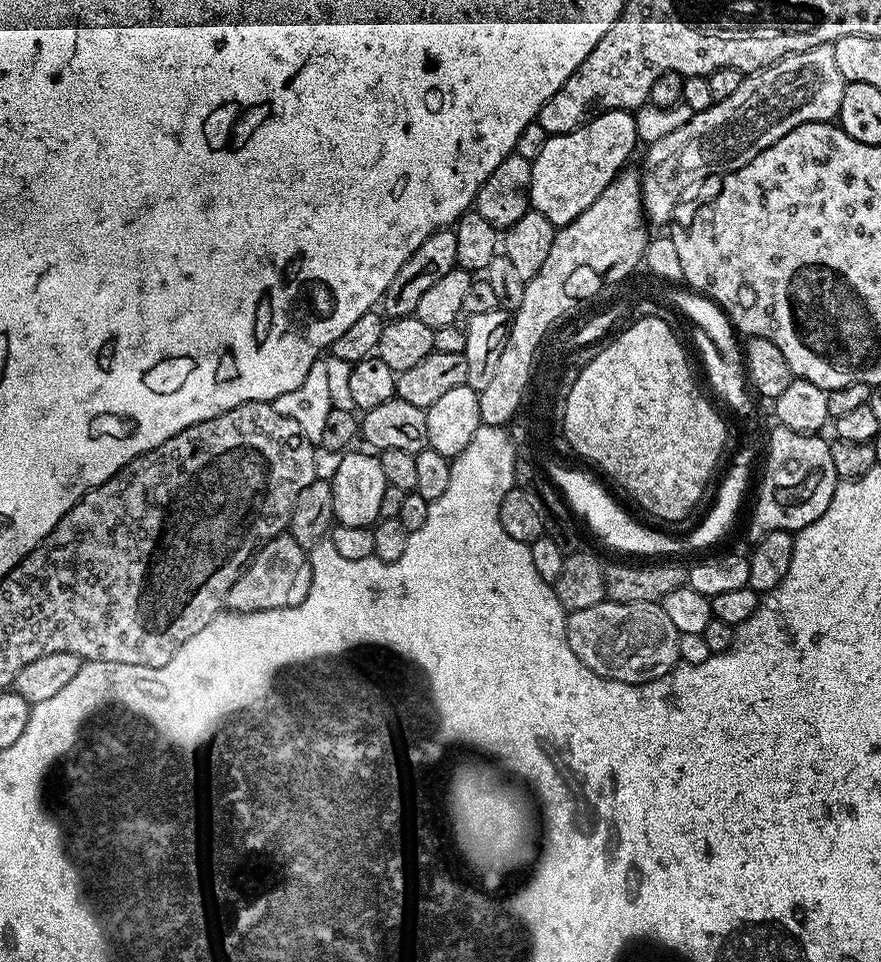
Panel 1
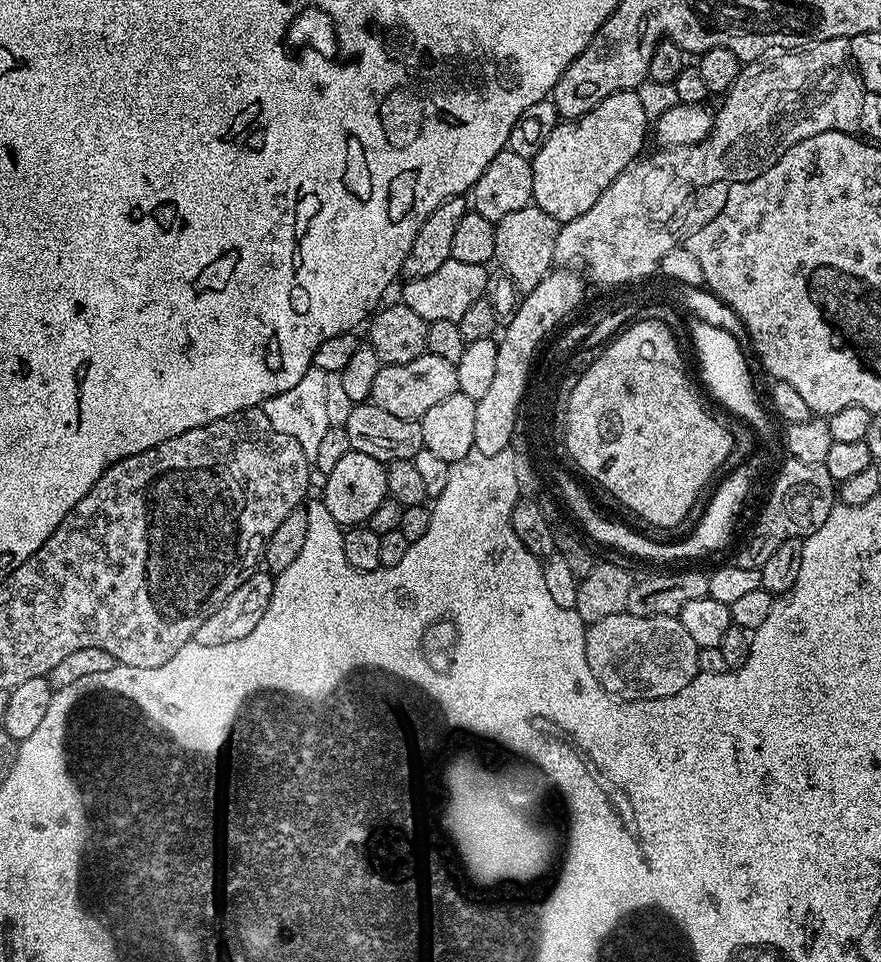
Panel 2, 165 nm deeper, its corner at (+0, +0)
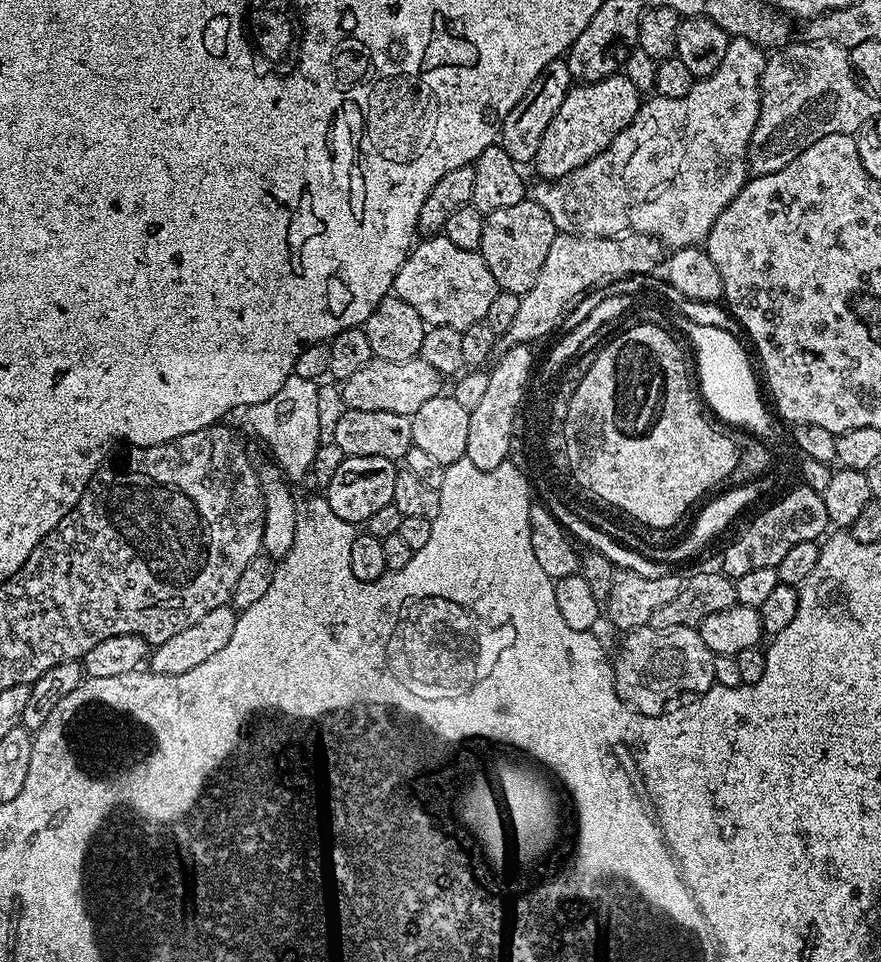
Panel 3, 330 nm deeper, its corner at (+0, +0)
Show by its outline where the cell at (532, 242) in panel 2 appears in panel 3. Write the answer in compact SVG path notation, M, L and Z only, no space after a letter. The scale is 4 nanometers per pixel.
M525 198L514 206L505 206L503 210L487 213L478 251L486 266L490 266L490 274L494 274L497 289L517 294L528 292L530 286L538 282L542 262L546 262L550 242L554 242L557 234L550 214L546 214L546 210L542 210L534 198Z

